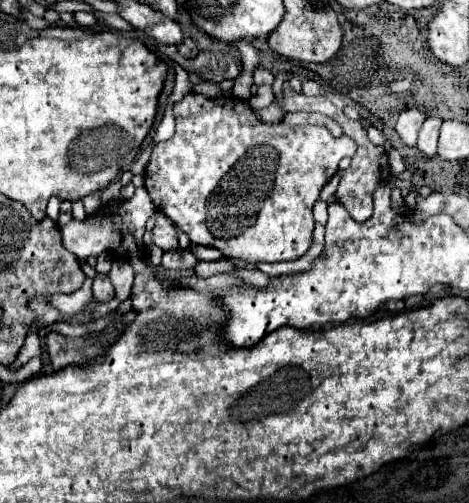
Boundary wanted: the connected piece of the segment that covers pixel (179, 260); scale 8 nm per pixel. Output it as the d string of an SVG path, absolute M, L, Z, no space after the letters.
M182 248L164 252L164 256L162 256L162 266L170 268L170 270L188 270L196 262L198 262L196 256L190 250L182 250Z

